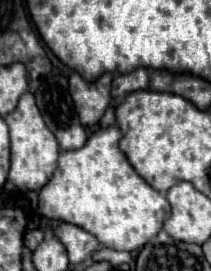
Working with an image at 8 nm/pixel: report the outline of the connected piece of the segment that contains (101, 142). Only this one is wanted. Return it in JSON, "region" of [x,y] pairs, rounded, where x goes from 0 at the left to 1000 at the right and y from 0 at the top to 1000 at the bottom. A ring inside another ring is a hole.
{"region":[[[555,465],[460,480],[403,539],[280,561],[270,627],[185,701],[185,775],[213,804],[355,827],[441,863],[488,908],[630,930],[773,841],[810,790],[791,731],[716,694],[564,554]]]}

